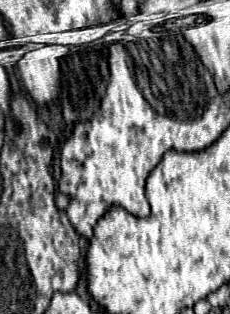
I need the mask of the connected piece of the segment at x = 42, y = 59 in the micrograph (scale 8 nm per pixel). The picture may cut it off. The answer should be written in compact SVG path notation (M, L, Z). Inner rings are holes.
M40 44L40 48L26 52L18 60L20 78L38 106L44 106L58 98L60 58L66 56L70 47Z

